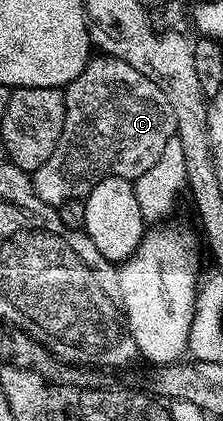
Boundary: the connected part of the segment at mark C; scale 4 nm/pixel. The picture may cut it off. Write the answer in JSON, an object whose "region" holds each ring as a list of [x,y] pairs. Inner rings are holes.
{"region":[[[106,55],[96,56],[84,67],[81,75],[77,75],[77,79],[68,83],[65,87],[66,131],[55,144],[53,155],[49,155],[43,166],[33,173],[35,193],[46,205],[58,207],[66,201],[83,199],[90,191],[92,182],[100,177],[120,176],[134,182],[136,177],[145,175],[145,171],[157,163],[161,151],[165,151],[166,140],[175,136],[173,107],[169,107],[169,99],[162,95],[139,97],[139,84],[139,72],[132,65]]]}

